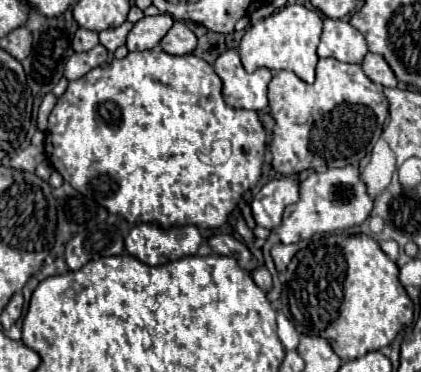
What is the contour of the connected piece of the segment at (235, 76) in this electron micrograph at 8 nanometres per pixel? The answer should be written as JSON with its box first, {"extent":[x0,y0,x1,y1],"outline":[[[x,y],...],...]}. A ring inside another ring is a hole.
{"extent":[214,50,272,112],"outline":[[[228,50],[214,64],[216,74],[222,80],[222,96],[232,108],[246,108],[260,112],[268,106],[268,84],[272,72],[268,68],[258,68],[248,74],[240,62],[236,50]]]}

